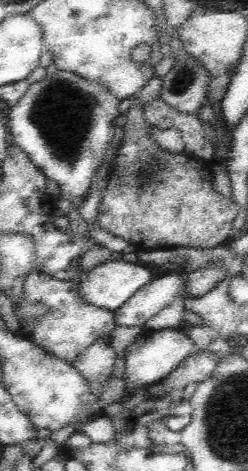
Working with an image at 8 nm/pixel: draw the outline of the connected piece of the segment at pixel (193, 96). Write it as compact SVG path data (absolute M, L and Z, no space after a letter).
M182 48L174 54L173 66L162 79L163 101L178 111L193 112L205 104L212 78L209 69Z

